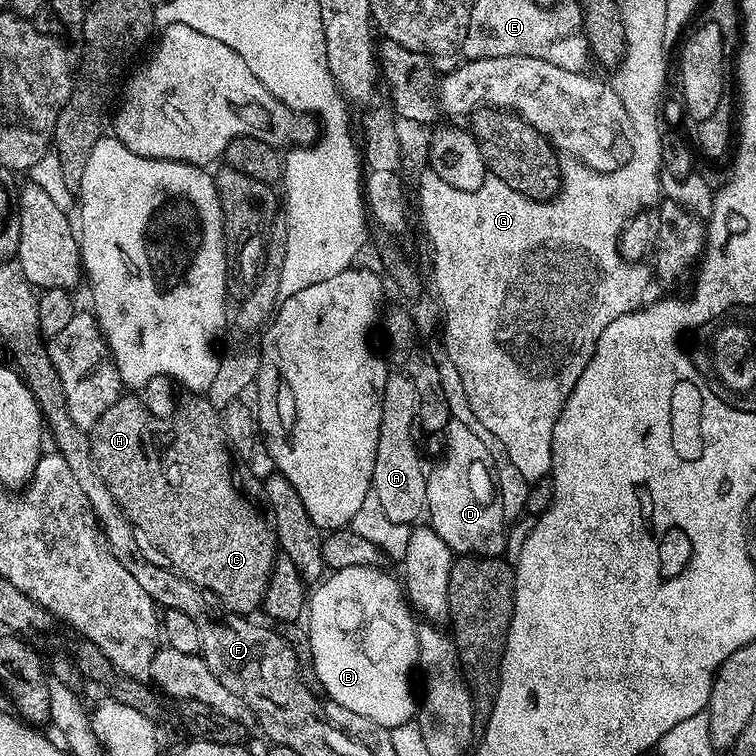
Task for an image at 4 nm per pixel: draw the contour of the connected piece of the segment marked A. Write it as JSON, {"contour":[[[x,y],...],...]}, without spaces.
{"contour":[[[392,370],[389,371],[388,377],[386,378],[386,390],[382,394],[382,426],[378,430],[378,454],[374,458],[374,474],[372,475],[372,490],[371,495],[378,498],[378,503],[382,506],[382,511],[386,513],[386,518],[390,518],[390,522],[398,522],[399,524],[411,525],[412,520],[416,520],[425,511],[428,499],[426,498],[426,486],[428,485],[428,477],[426,475],[426,467],[420,461],[420,452],[416,449],[416,440],[412,437],[412,428],[414,432],[414,425],[416,424],[416,395],[414,394],[414,386],[410,383],[410,378],[404,375],[403,371]]]}

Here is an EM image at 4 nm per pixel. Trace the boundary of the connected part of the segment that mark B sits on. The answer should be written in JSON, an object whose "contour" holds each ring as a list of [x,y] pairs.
{"contour":[[[346,566],[346,570],[325,575],[311,589],[306,604],[306,627],[314,670],[324,687],[323,695],[338,702],[338,706],[346,706],[346,710],[354,710],[354,714],[362,714],[362,718],[370,718],[370,722],[378,722],[391,730],[409,723],[417,715],[418,700],[412,697],[411,676],[412,672],[414,676],[420,651],[416,637],[417,617],[406,599],[401,581],[384,570],[380,566]]]}

